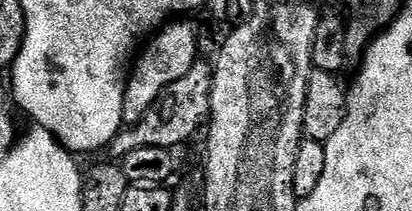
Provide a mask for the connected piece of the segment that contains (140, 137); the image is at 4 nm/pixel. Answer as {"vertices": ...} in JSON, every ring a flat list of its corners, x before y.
{"vertices":[[197,60,179,80,174,80,170,89,164,91,155,109,146,112,142,120,131,123,127,128,121,129,110,145,111,157,122,160,134,148,166,148,175,151,176,146,188,142,196,133,201,133,202,127,210,117,210,96,212,95,212,72,214,66,211,61]]}

